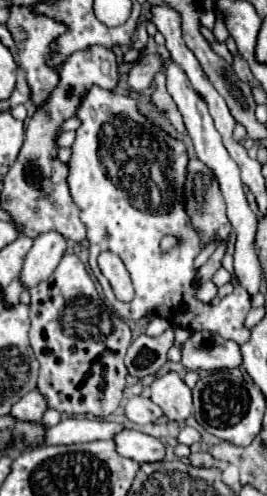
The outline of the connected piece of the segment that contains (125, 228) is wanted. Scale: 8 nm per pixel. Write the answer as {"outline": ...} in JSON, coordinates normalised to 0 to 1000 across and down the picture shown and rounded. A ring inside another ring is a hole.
{"outline":[[[371,173],[333,177],[326,194],[311,198],[311,210],[296,210],[281,238],[303,242],[303,254],[281,266],[281,286],[266,294],[266,323],[258,323],[258,355],[251,355],[251,371],[273,395],[273,407],[288,411],[288,419],[303,423],[303,444],[326,456],[326,484],[341,488],[333,496],[333,536],[356,552],[356,560],[371,565],[401,609],[423,617],[423,629],[461,641],[461,645],[521,645],[551,633],[588,633],[625,641],[633,649],[663,653],[663,657],[708,657],[723,669],[805,669],[820,677],[835,677],[843,685],[873,685],[888,694],[910,694],[933,685],[933,665],[910,657],[910,645],[940,621],[933,613],[933,589],[910,577],[880,577],[880,585],[828,601],[828,609],[813,617],[790,613],[760,613],[730,601],[738,589],[738,573],[730,573],[730,544],[723,544],[723,524],[730,516],[753,508],[745,500],[745,476],[738,468],[708,456],[708,440],[685,423],[685,411],[670,411],[670,403],[655,403],[655,411],[610,411],[610,419],[506,419],[506,411],[491,411],[491,395],[476,395],[476,387],[461,387],[461,379],[431,379],[431,363],[416,363],[416,355],[401,355],[401,347],[386,347],[386,331],[371,331],[371,258],[386,258],[386,250],[401,250],[401,242],[416,242],[416,234],[431,234],[431,226],[461,226],[461,234],[521,234],[521,242],[536,242],[536,234],[513,226],[513,210],[498,198],[483,194],[453,194],[431,190],[416,181],[386,181]],[[610,476],[655,476],[670,484],[670,492],[625,508],[603,508],[596,488]],[[378,508],[423,508],[438,512],[498,565],[506,577],[506,601],[491,609],[446,609],[431,601],[431,593],[416,589],[408,565],[378,552],[371,536],[363,536],[363,520]]]}

